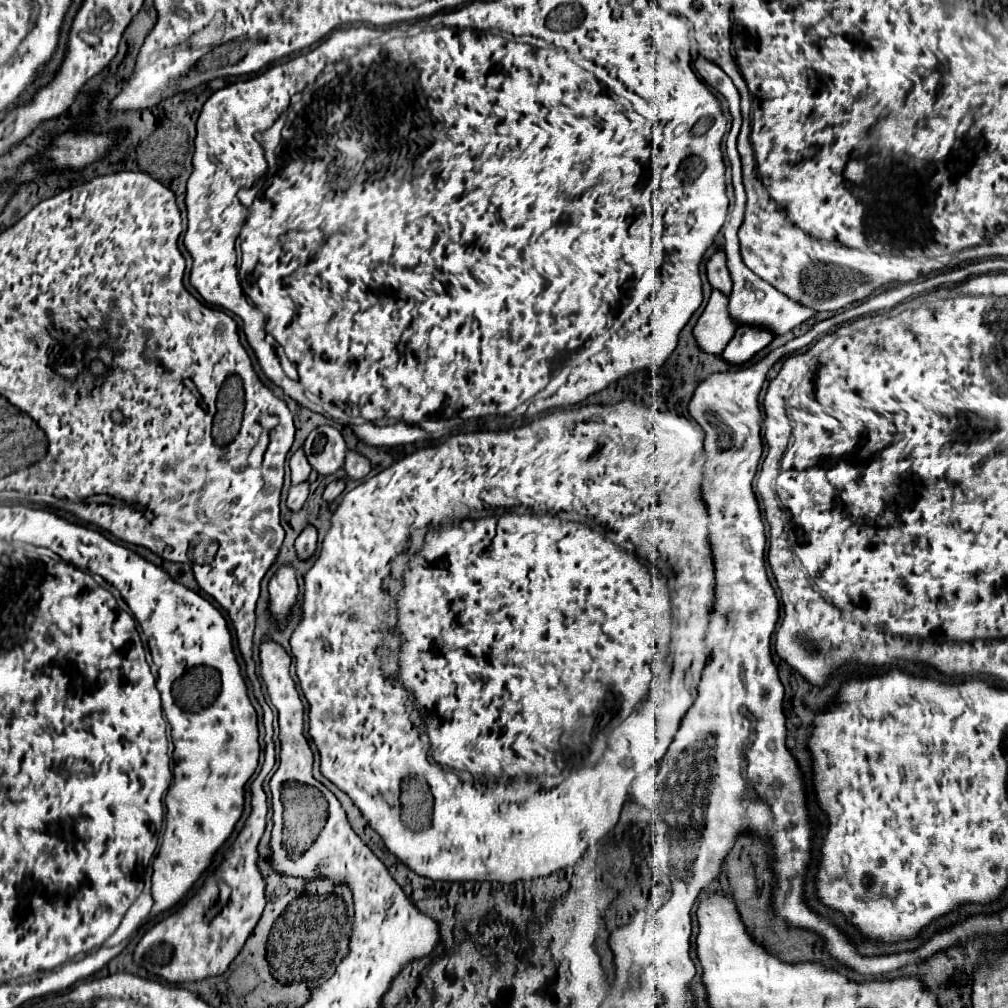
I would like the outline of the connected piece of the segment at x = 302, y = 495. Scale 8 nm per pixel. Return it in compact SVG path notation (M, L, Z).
M305 480L305 484L295 484L289 490L289 498L287 498L287 506L291 510L299 510L303 506L303 502L309 496L309 480Z

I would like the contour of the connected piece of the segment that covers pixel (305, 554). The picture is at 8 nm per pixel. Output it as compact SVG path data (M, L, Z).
M307 524L305 530L299 534L299 538L295 540L295 548L299 558L309 558L317 548L317 528Z

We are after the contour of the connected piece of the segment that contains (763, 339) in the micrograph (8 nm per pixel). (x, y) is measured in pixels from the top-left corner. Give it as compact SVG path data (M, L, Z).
M737 328L733 340L723 350L723 358L731 364L743 364L749 358L753 358L759 350L763 350L773 340L773 332L767 332L767 328Z

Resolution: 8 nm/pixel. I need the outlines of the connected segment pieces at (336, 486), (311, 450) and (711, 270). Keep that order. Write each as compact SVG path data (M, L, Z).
M333 480L333 482L325 488L323 498L325 498L327 502L331 502L331 500L335 500L335 498L343 492L343 488L345 488L345 480Z
M317 426L305 440L305 454L319 474L327 476L337 472L345 462L345 440L333 426Z
M717 250L711 260L707 262L707 276L709 276L709 282L713 288L729 294L731 292L731 286L733 286L733 280L729 276L729 268L725 264L725 252Z

